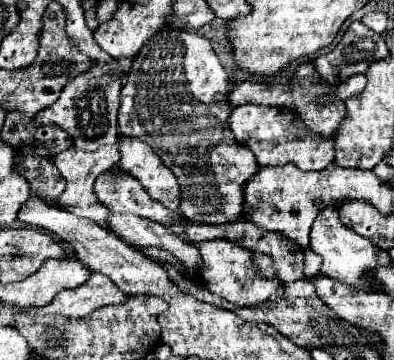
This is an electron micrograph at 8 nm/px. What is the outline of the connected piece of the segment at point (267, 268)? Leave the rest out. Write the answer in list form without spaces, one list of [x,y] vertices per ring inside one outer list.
[[[253,253],[253,263],[257,265],[257,271],[261,277],[275,277],[275,269],[273,269],[273,261],[269,259],[269,255],[263,253]]]

